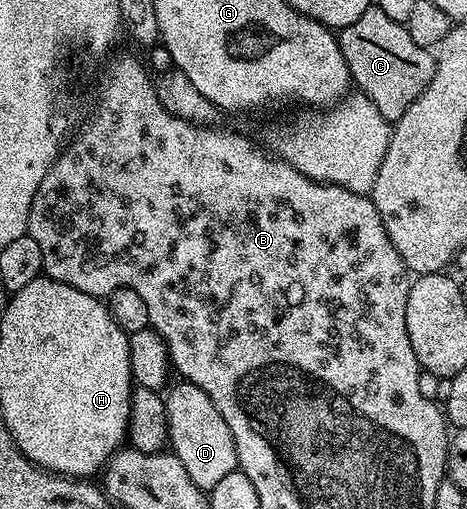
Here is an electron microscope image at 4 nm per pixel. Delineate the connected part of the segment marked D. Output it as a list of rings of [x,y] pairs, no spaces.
[[[177,381],[172,391],[167,391],[164,398],[166,408],[166,424],[168,425],[168,446],[171,453],[182,460],[182,468],[186,468],[190,480],[199,490],[212,490],[214,484],[219,484],[229,472],[238,469],[236,460],[236,445],[230,432],[230,424],[222,420],[222,412],[214,408],[214,400],[198,388],[198,384]]]

